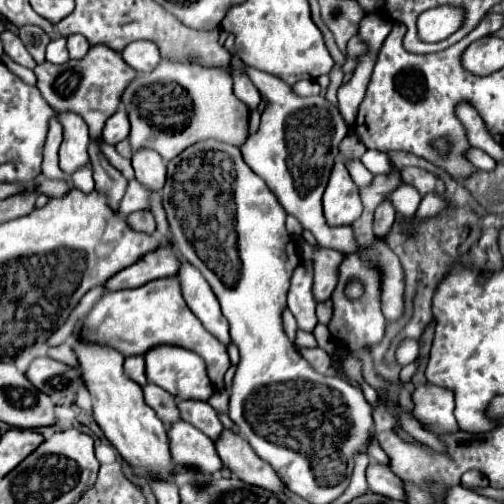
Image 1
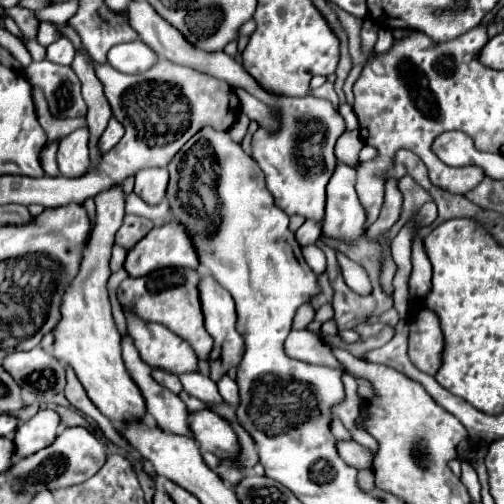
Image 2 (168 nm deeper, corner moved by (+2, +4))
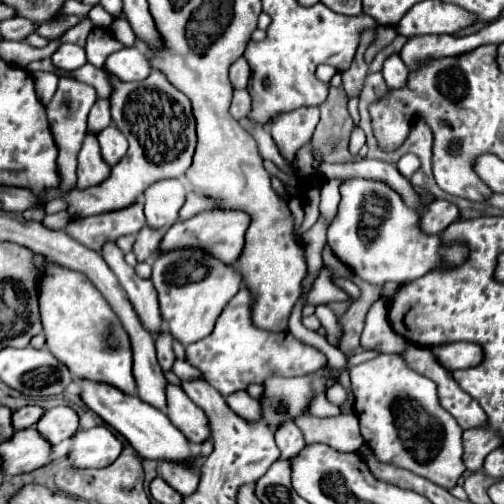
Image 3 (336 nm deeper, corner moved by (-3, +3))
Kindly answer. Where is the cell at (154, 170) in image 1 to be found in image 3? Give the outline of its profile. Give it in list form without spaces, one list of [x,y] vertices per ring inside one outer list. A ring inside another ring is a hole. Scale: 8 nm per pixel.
[[[164,179],[164,181],[158,181],[152,187],[148,187],[144,193],[144,213],[146,213],[148,227],[152,227],[152,229],[172,227],[180,219],[178,211],[182,209],[184,201],[186,201],[186,191],[178,179]]]

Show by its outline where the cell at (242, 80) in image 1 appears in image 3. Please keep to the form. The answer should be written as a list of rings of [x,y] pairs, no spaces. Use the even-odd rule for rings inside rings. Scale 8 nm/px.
[[[302,107],[292,112],[281,113],[272,121],[270,135],[286,161],[292,161],[296,151],[312,139],[318,119],[318,107]]]

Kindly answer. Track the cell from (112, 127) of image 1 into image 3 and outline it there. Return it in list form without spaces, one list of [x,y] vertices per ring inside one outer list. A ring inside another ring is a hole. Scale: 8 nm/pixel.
[[[114,125],[106,127],[104,131],[98,133],[98,143],[100,143],[100,151],[102,151],[102,159],[108,165],[118,163],[128,149],[128,141],[122,135],[122,131],[118,131]]]

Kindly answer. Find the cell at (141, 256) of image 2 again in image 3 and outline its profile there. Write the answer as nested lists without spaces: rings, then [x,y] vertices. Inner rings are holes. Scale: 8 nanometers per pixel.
[[[238,209],[204,211],[188,221],[178,221],[176,225],[172,225],[172,229],[166,233],[162,241],[162,251],[172,251],[180,247],[200,247],[206,253],[222,259],[224,263],[234,265],[238,255],[242,255],[248,225],[250,225],[250,215],[246,215],[246,211],[238,211]]]

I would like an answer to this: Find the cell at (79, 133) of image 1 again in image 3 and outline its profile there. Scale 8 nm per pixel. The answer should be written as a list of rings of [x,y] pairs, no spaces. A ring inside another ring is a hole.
[[[86,135],[78,155],[78,189],[88,189],[110,177],[110,165],[100,157],[100,147],[94,135]]]

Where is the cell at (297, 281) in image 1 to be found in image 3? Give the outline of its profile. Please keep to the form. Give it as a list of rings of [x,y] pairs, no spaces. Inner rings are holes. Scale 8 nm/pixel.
[[[378,355],[364,361],[350,369],[350,377],[360,431],[366,445],[376,451],[376,457],[452,489],[466,471],[462,463],[462,427],[440,407],[436,383],[412,371],[400,355]]]

